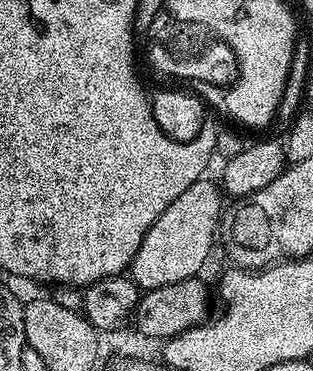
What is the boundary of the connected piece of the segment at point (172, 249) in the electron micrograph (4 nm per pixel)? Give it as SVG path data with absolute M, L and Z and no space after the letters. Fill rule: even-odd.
M204 178L193 182L185 194L169 202L165 214L149 226L149 234L145 234L137 254L131 260L129 275L140 289L173 286L173 282L193 280L200 275L199 271L206 266L211 247L215 244L215 231L223 216L223 200L225 196L220 185Z

